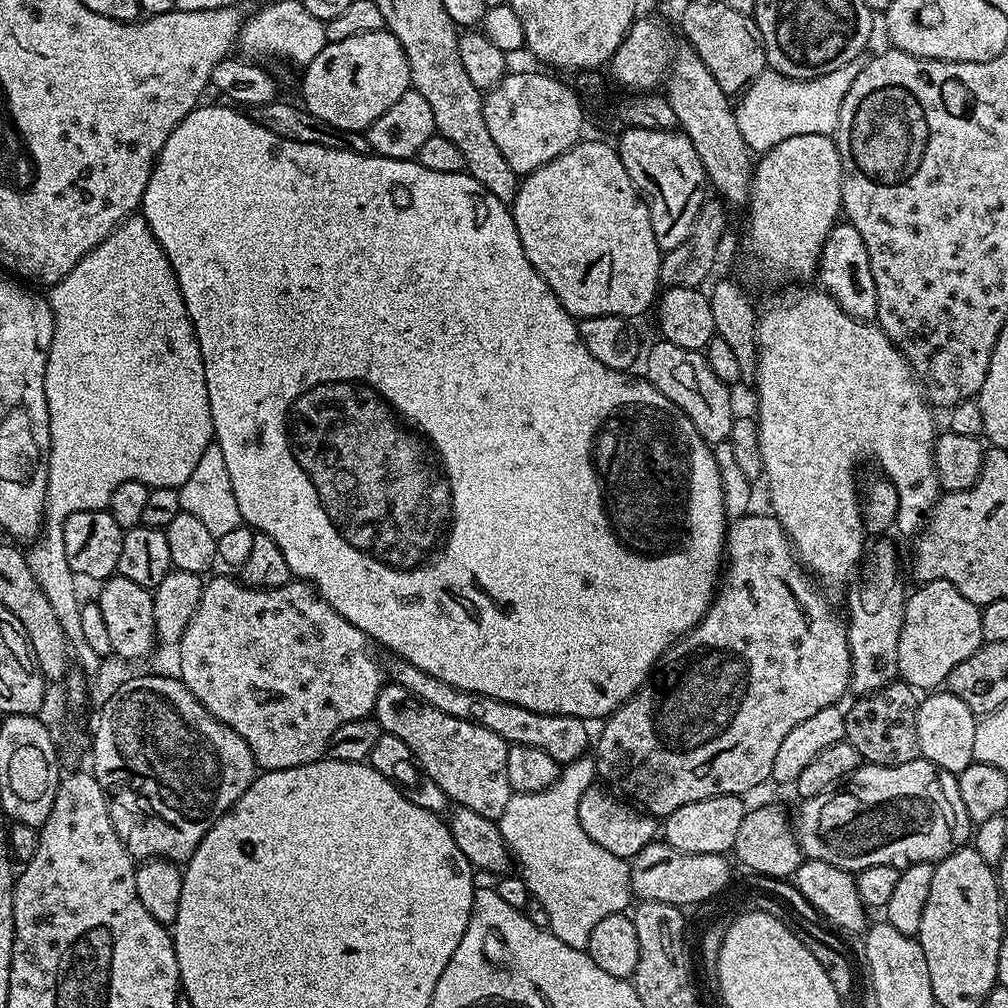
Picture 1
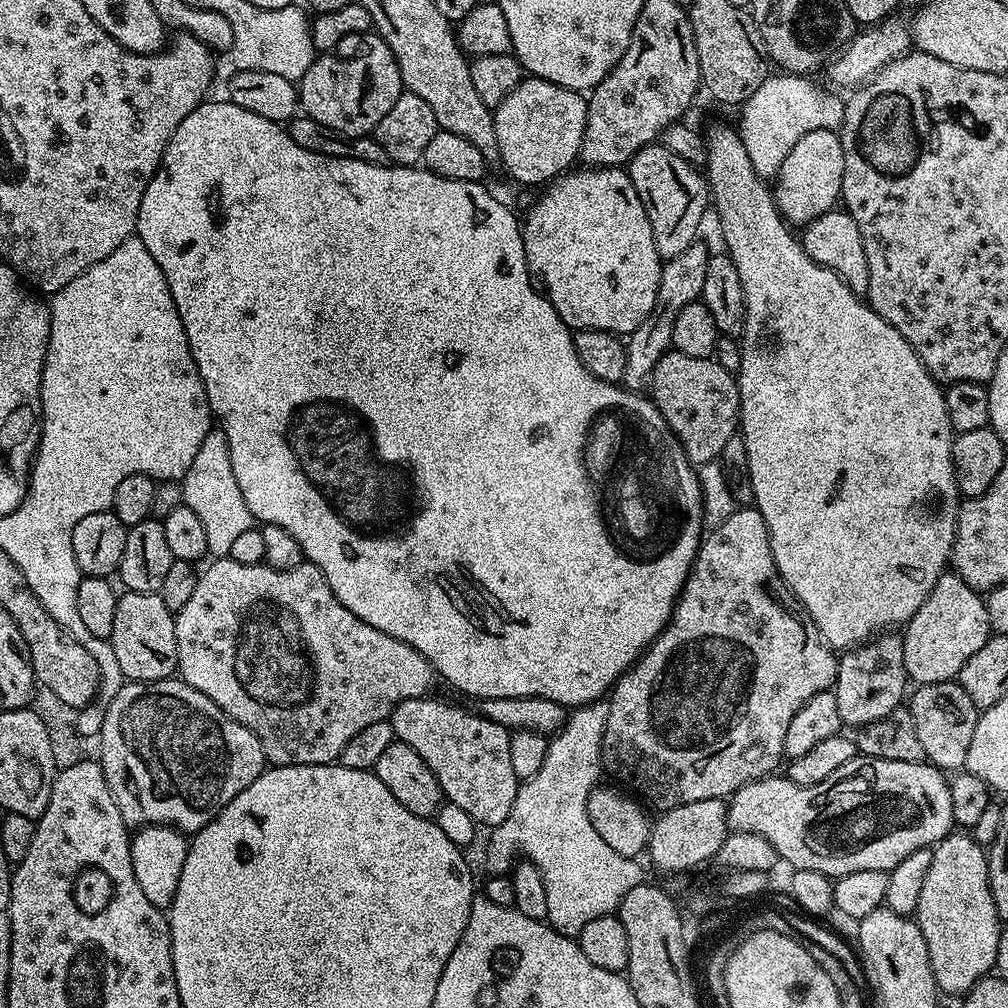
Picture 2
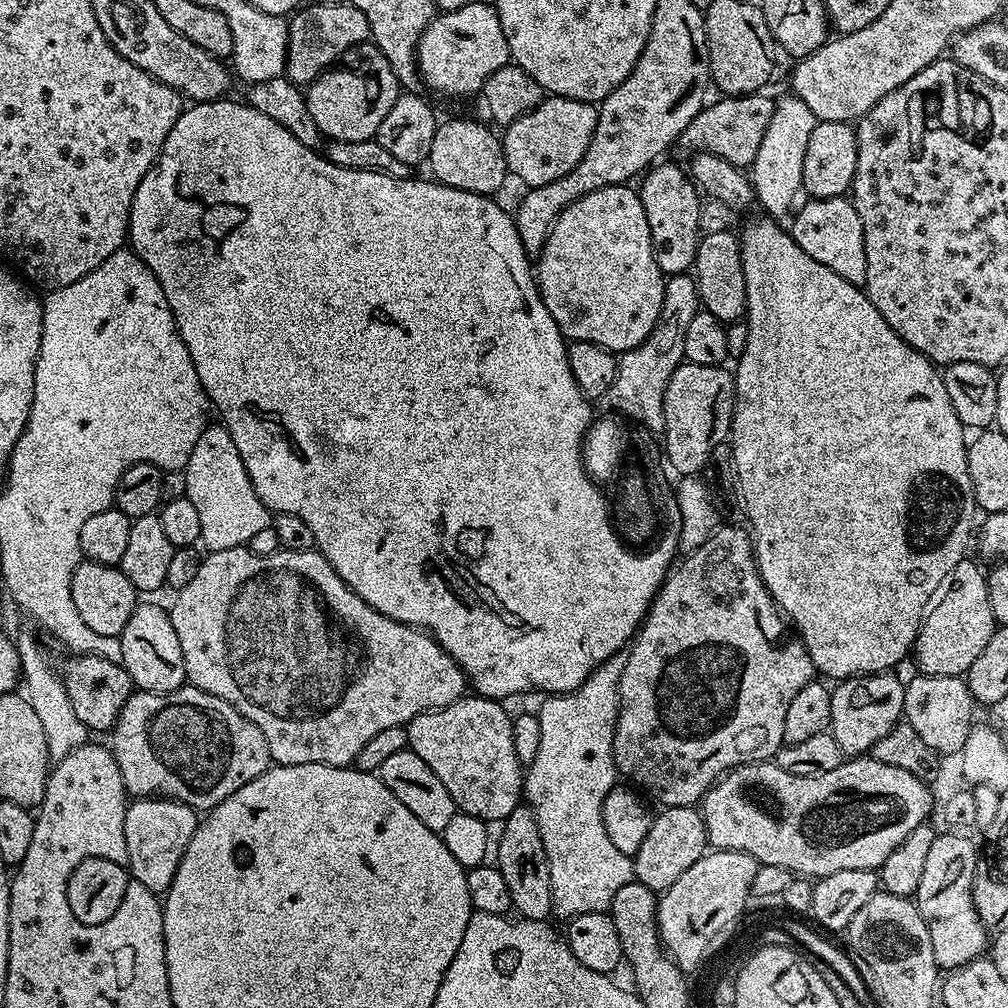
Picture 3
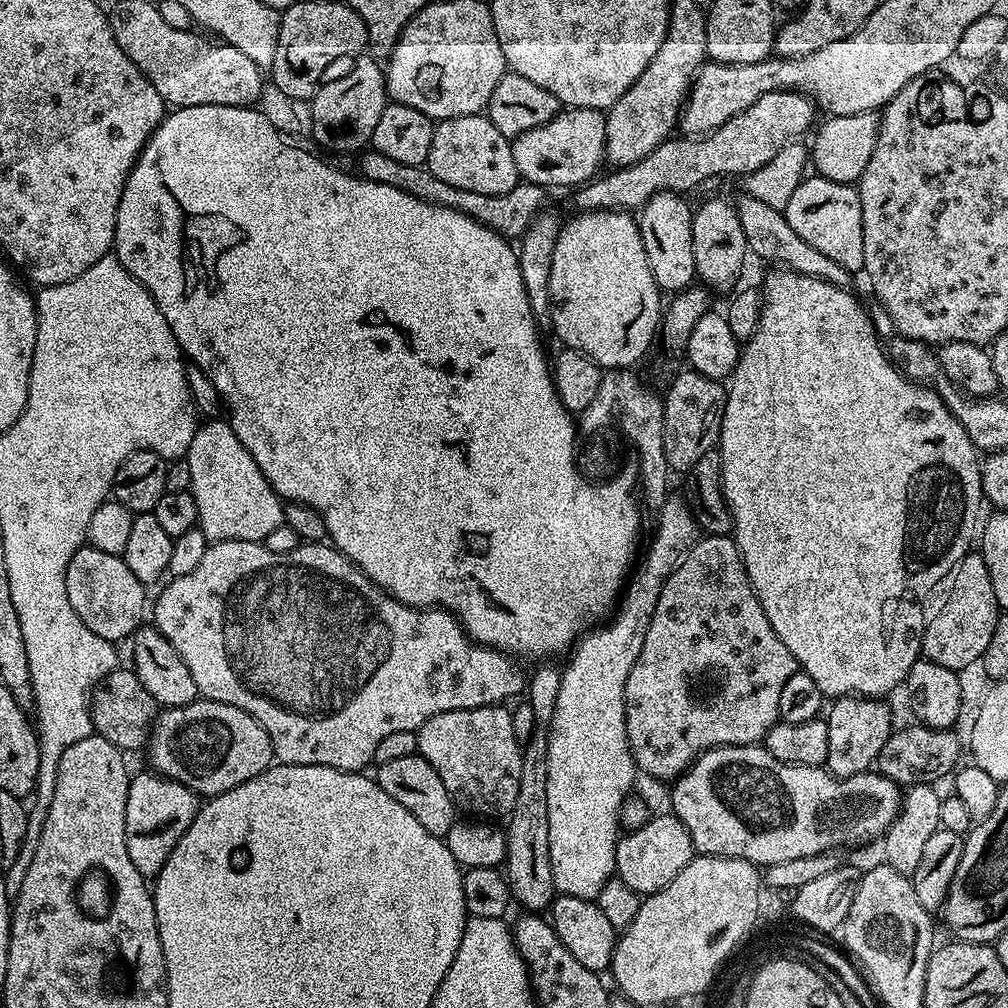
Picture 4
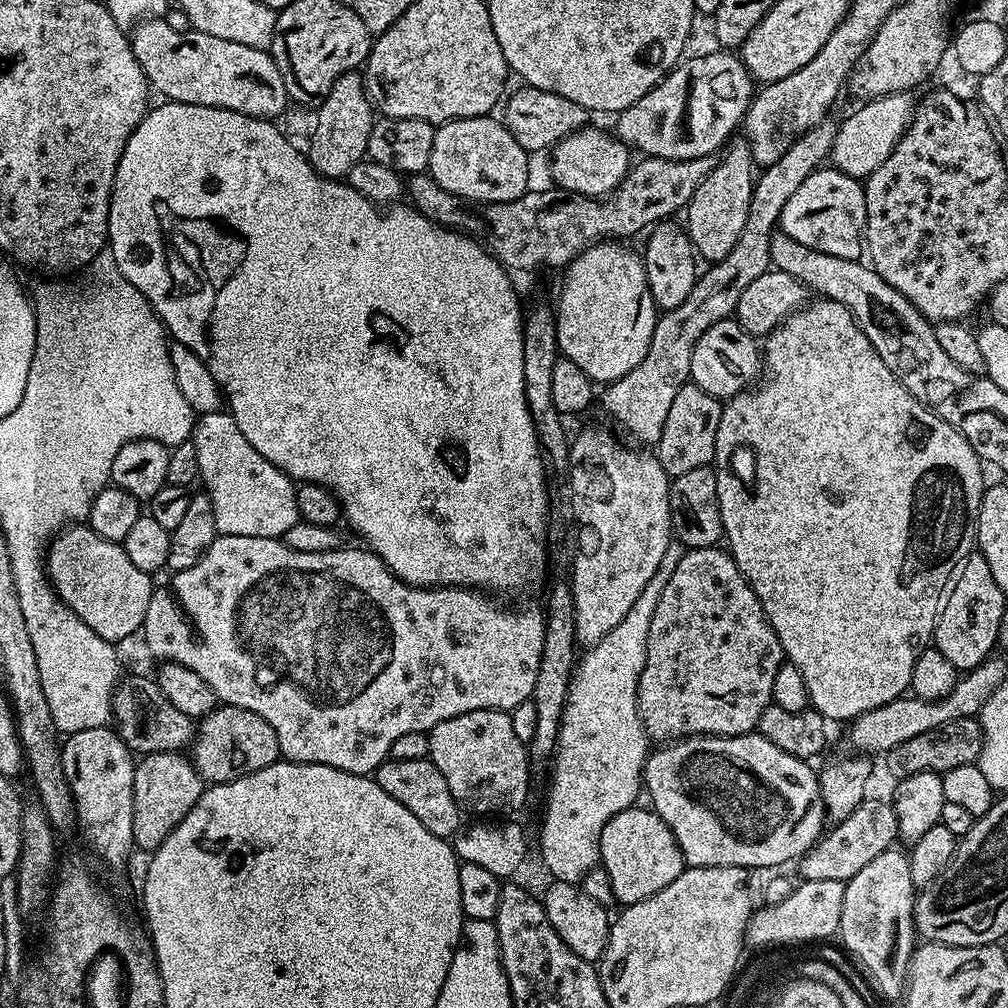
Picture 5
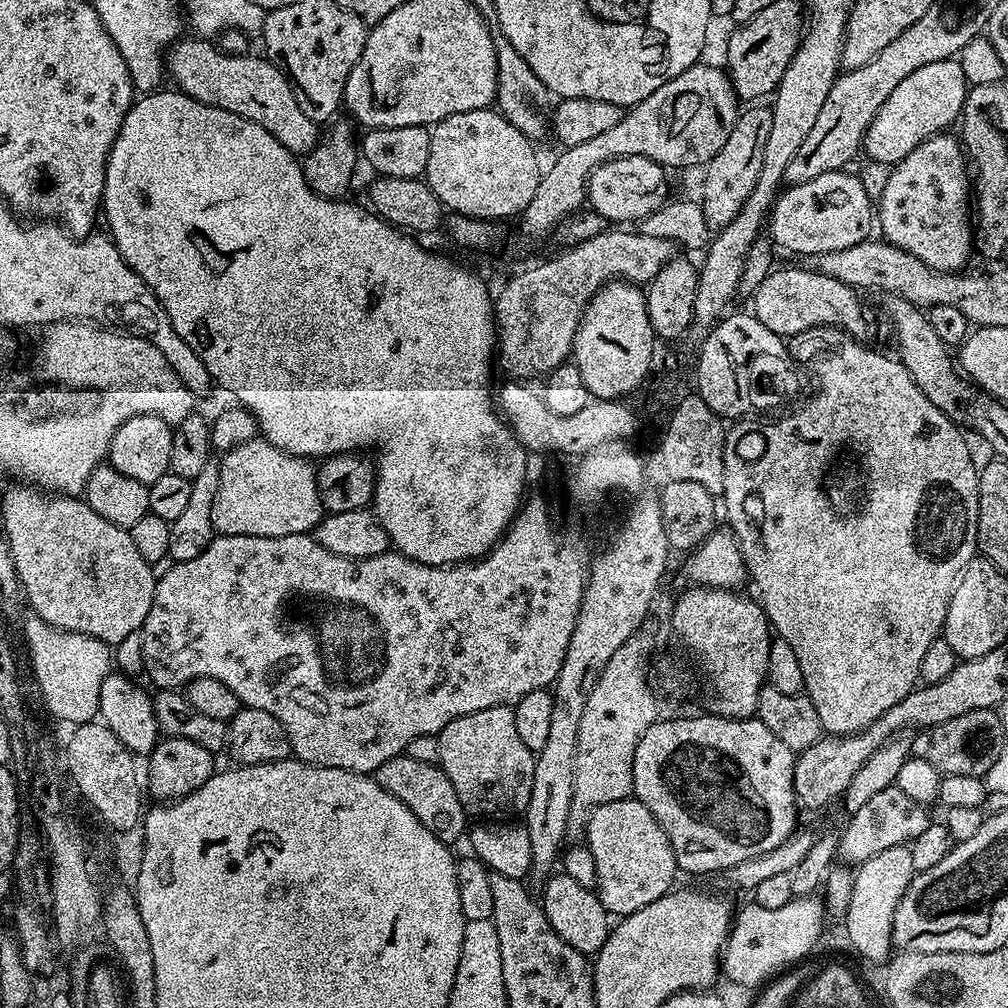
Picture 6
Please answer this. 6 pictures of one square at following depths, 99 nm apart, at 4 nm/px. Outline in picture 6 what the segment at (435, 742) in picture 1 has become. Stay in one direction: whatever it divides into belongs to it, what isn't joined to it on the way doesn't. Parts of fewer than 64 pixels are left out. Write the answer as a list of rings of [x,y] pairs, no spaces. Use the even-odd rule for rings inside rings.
[[[511,707],[487,708],[459,716],[438,735],[440,769],[450,778],[465,812],[480,816],[476,818],[516,818],[527,810],[536,758],[518,735]]]

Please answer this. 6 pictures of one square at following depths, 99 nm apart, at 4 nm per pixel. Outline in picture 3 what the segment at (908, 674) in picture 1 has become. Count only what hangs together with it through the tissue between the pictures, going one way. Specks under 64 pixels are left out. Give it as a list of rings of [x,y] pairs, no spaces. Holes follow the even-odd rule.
[[[965,558],[942,578],[934,603],[925,611],[916,636],[914,657],[925,676],[964,676],[974,666],[974,658],[986,650],[986,642],[997,630],[994,610],[990,610],[990,590],[985,569]]]

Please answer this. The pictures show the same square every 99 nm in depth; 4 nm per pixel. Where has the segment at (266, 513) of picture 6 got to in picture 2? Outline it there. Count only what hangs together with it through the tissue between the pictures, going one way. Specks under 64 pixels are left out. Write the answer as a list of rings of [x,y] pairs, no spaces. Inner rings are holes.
[[[213,430],[206,434],[206,438],[202,438],[202,447],[182,481],[182,504],[187,511],[198,514],[204,531],[204,546],[207,555],[212,558],[227,557],[231,543],[245,530],[254,527],[250,506],[246,506],[246,498],[242,498],[242,490],[238,490],[238,481],[234,479],[234,466],[230,466],[230,450],[223,431]]]

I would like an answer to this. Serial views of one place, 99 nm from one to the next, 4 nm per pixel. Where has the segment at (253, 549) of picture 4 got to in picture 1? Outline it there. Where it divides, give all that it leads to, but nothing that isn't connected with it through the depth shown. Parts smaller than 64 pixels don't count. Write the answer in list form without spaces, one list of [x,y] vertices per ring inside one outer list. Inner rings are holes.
[[[216,576],[212,581],[208,580],[201,590],[197,610],[186,626],[184,636],[179,640],[178,650],[178,678],[188,687],[190,694],[194,694],[194,698],[198,698],[202,706],[206,706],[209,714],[218,718],[218,722],[230,726],[230,730],[234,730],[234,734],[238,734],[238,738],[242,738],[242,742],[250,746],[250,754],[254,754],[257,765],[269,772],[302,766],[321,759],[327,753],[330,738],[334,730],[338,730],[338,726],[346,726],[346,722],[363,720],[373,715],[380,689],[386,683],[385,673],[384,676],[380,673],[380,664],[375,660],[377,649],[373,641],[362,630],[358,630],[358,626],[346,622],[346,618],[342,618],[338,610],[331,608],[323,596],[307,582],[289,582],[277,588],[249,588],[239,579],[231,580],[228,576]]]

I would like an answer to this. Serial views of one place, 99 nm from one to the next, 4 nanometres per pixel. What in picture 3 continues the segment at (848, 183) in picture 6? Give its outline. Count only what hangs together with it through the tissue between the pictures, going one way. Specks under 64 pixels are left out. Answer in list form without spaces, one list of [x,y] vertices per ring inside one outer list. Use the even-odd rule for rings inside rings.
[[[835,196],[821,200],[808,198],[805,201],[804,205],[801,203],[795,209],[796,217],[794,212],[791,217],[792,224],[790,223],[792,237],[798,242],[798,246],[802,246],[802,250],[806,250],[806,254],[810,254],[814,262],[822,262],[822,266],[830,266],[830,270],[834,270],[838,278],[846,278],[846,282],[863,286],[866,282],[866,246],[862,234],[862,218],[858,218],[858,210],[854,210],[851,199]]]

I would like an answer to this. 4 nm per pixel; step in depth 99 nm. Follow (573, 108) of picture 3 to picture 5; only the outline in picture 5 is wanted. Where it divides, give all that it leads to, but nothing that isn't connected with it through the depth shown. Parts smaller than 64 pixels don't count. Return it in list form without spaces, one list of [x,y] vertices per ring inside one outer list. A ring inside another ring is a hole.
[[[585,126],[577,132],[571,132],[559,140],[551,149],[552,176],[555,187],[566,192],[577,192],[583,196],[603,198],[616,191],[630,167],[630,149],[611,131],[603,132],[600,128]]]

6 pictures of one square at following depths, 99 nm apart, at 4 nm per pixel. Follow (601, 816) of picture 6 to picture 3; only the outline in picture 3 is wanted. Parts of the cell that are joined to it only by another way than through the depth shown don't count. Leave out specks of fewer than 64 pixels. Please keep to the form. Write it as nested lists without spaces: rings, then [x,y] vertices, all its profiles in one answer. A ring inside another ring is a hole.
[[[695,807],[664,808],[661,813],[653,819],[650,834],[646,834],[634,857],[635,879],[657,894],[664,893],[678,874],[690,870],[690,866],[694,866],[710,848],[704,817]]]

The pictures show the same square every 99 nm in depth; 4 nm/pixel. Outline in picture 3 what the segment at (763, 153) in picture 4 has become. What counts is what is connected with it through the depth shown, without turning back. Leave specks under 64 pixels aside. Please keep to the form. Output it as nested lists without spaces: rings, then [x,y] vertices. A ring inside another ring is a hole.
[[[753,94],[751,96],[725,96],[720,100],[705,103],[704,109],[686,126],[686,130],[680,135],[678,148],[687,154],[697,152],[709,152],[716,154],[718,158],[726,158],[735,168],[744,170],[754,162],[758,154],[758,146],[762,146],[762,134],[766,134],[766,126],[770,126],[773,97],[765,94]]]

